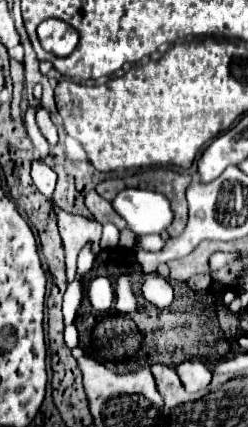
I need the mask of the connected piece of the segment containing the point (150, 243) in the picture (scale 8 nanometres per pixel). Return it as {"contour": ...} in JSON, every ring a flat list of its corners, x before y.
{"contour":[[146,235,138,237,135,246,146,251,157,251,163,248,165,242,161,239,155,239,155,235]]}

